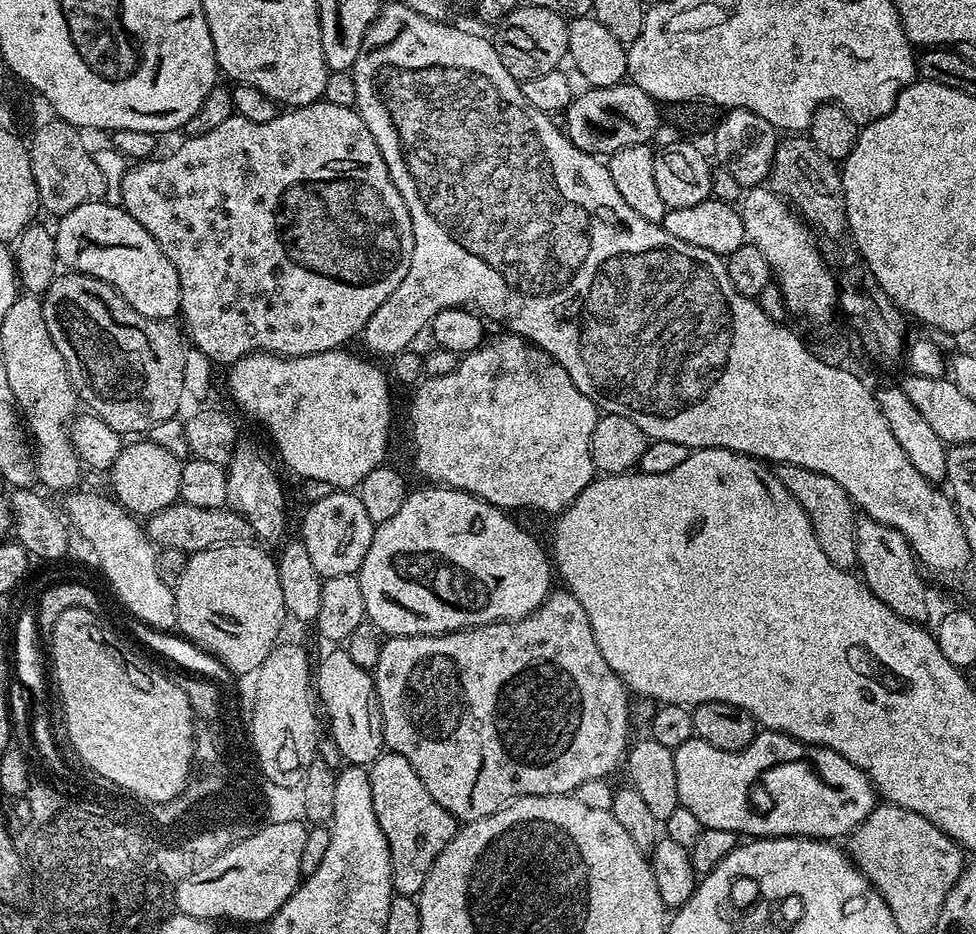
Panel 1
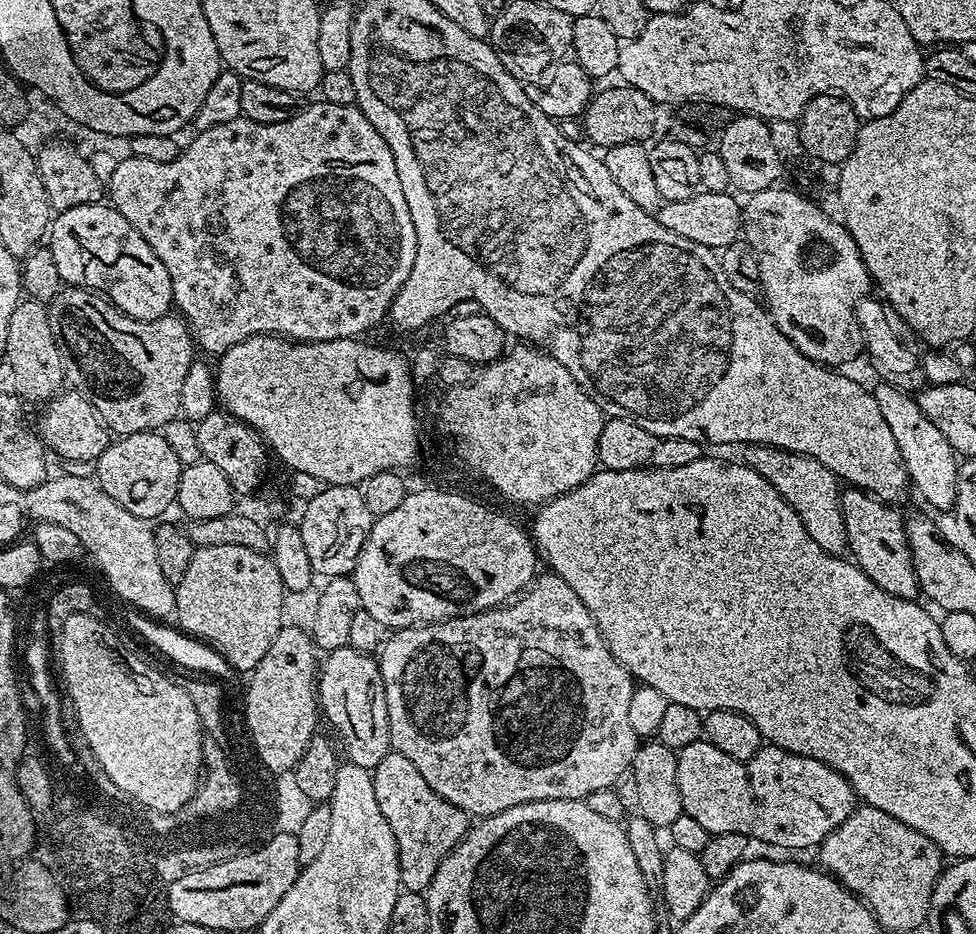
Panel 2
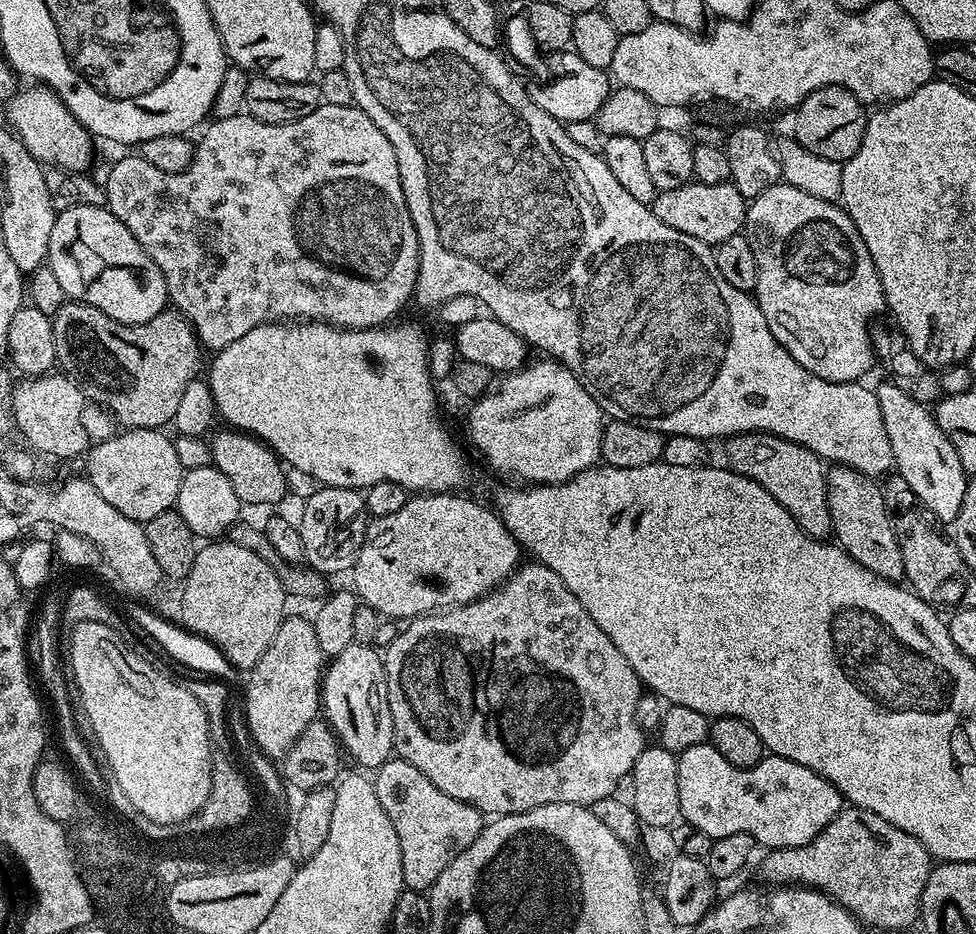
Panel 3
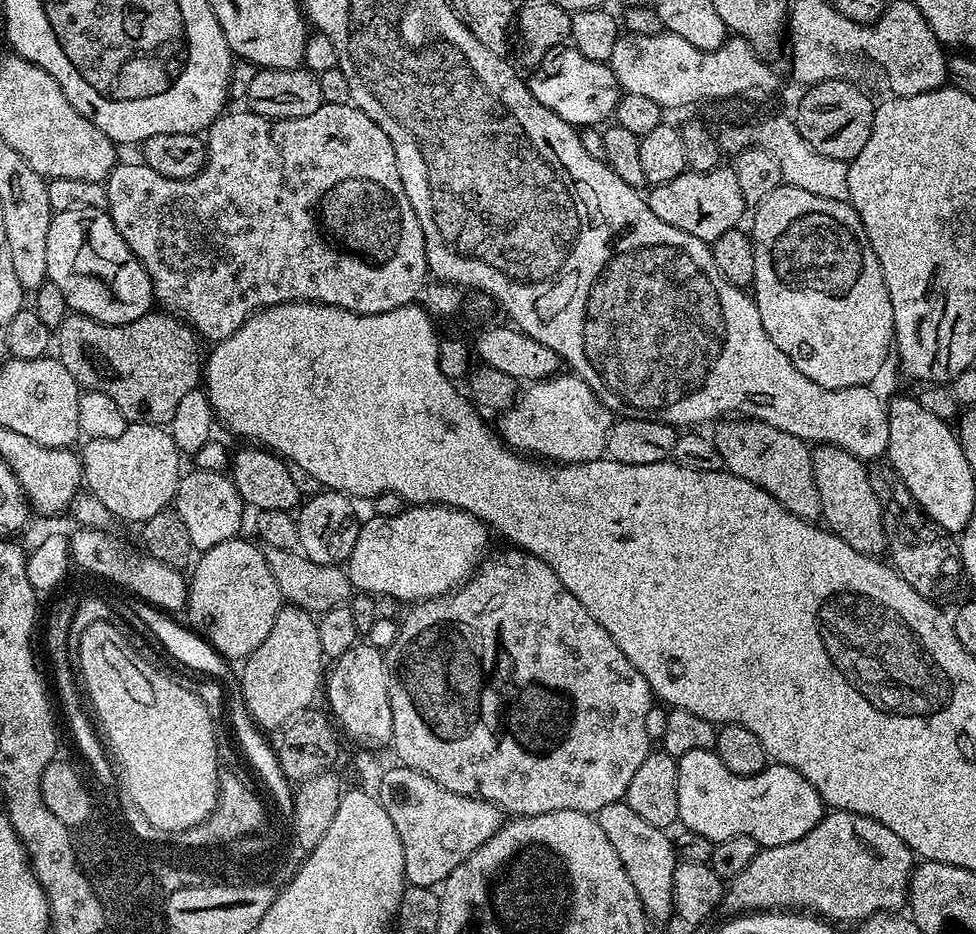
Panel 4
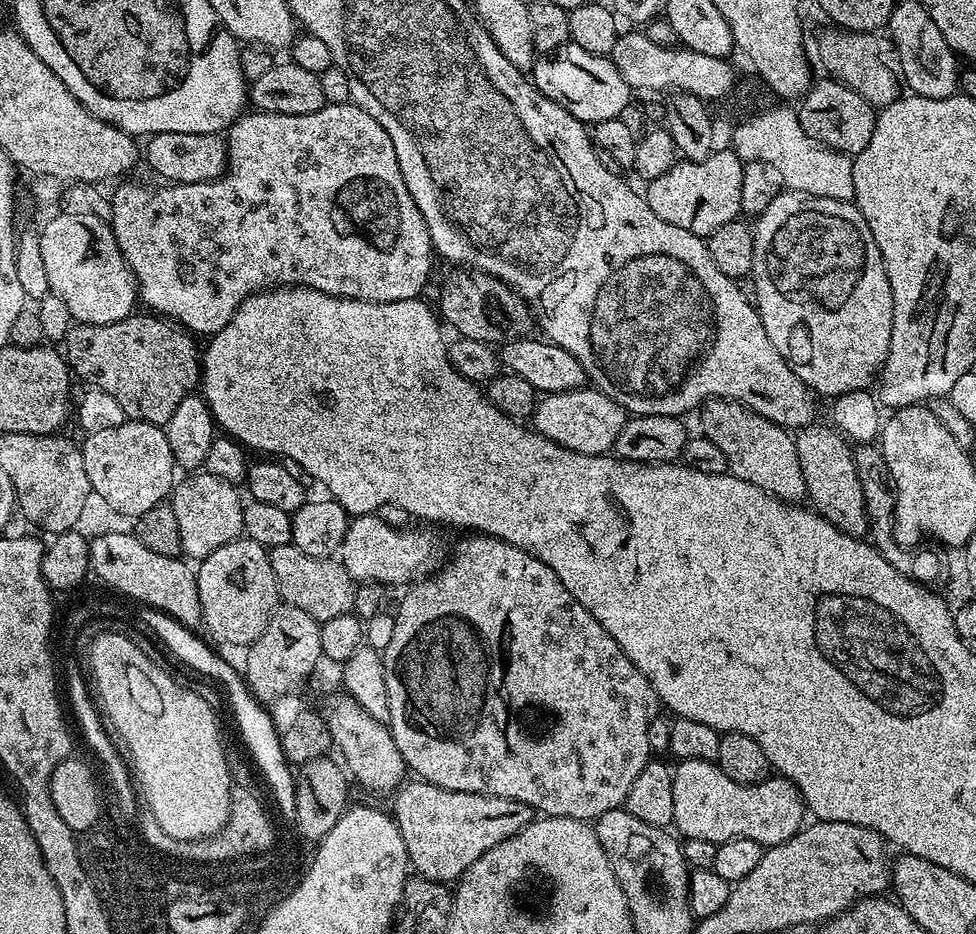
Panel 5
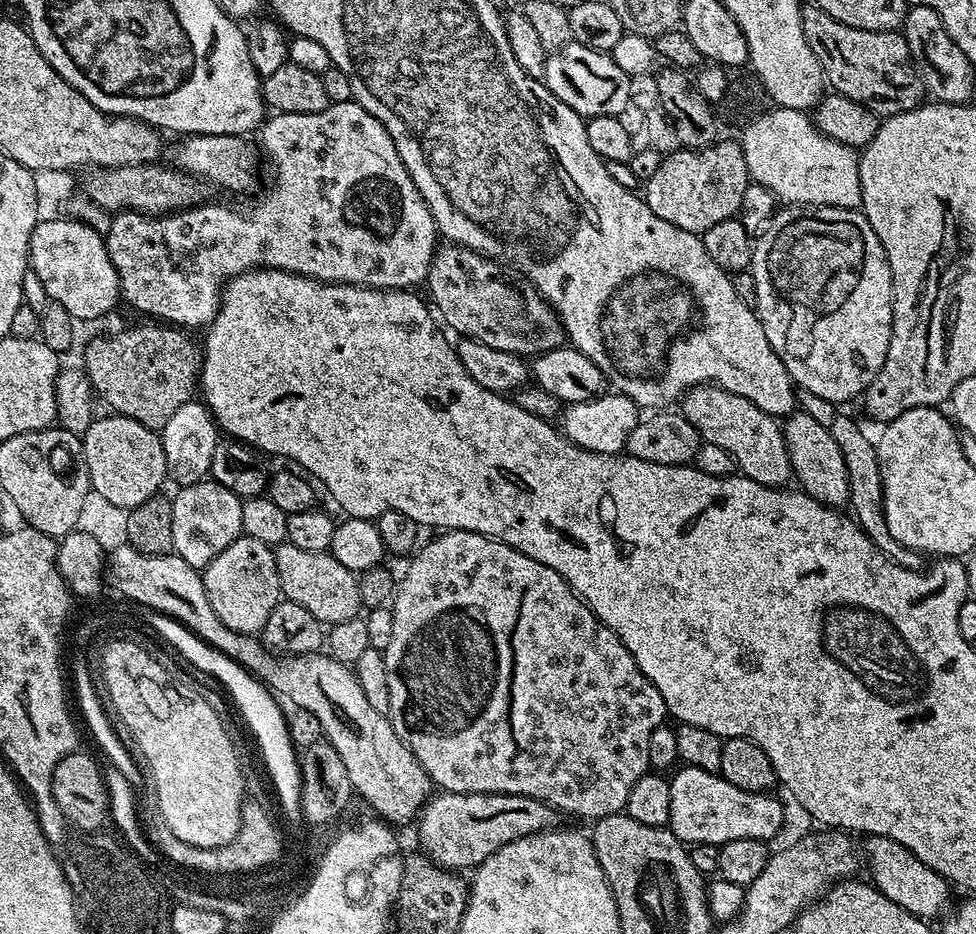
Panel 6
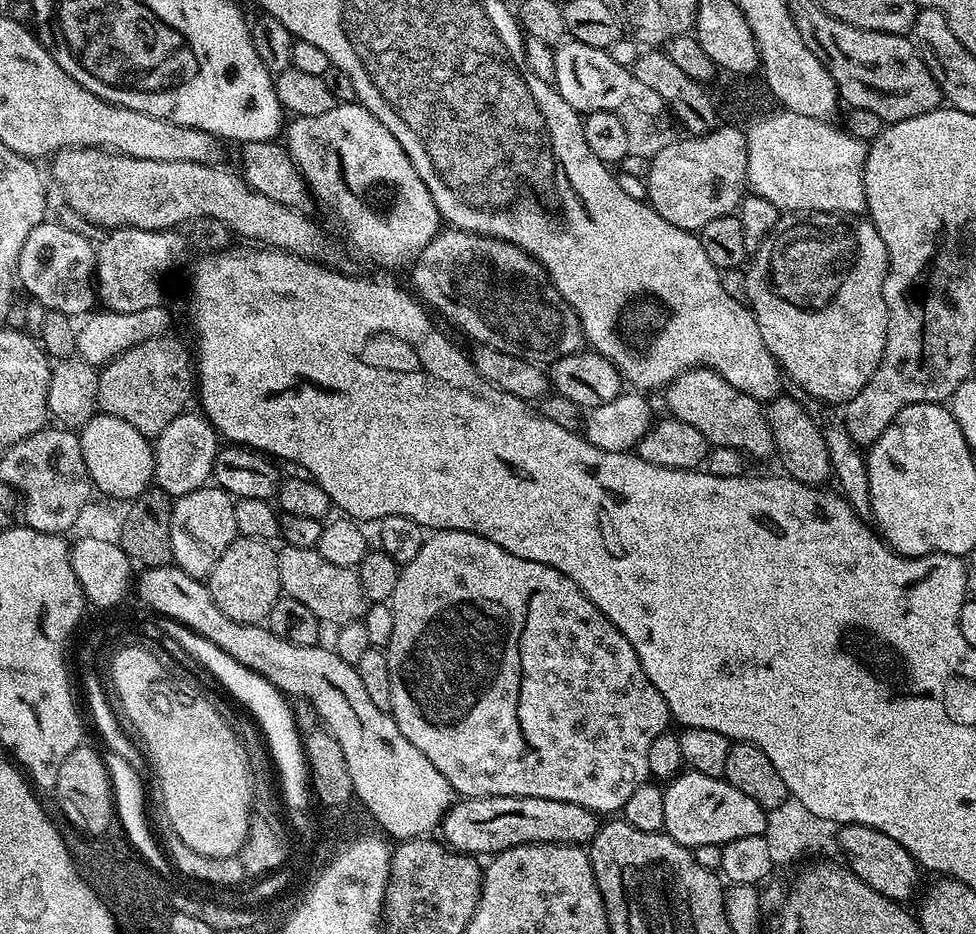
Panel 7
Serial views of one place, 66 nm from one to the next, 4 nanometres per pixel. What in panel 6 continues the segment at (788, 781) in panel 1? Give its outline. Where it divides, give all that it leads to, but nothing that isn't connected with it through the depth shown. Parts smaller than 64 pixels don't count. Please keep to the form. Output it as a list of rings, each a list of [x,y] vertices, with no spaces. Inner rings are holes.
[[[687,766],[679,769],[681,772],[670,780],[670,818],[668,827],[677,838],[683,840],[685,845],[694,844],[725,844],[734,842],[734,838],[754,838],[765,842],[777,839],[783,826],[784,805],[775,800],[775,795],[766,792],[747,792],[738,790],[738,786],[730,786],[715,772],[698,770]]]

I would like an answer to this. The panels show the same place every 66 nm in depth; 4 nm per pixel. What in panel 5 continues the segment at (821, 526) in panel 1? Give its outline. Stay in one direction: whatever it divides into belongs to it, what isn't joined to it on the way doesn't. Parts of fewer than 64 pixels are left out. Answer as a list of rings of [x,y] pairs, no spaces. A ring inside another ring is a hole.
[[[706,400],[699,409],[699,431],[728,459],[728,472],[774,494],[774,498],[800,502],[807,497],[806,478],[802,478],[802,465],[798,462],[795,435],[780,424],[770,422],[757,412],[751,412],[737,400]]]

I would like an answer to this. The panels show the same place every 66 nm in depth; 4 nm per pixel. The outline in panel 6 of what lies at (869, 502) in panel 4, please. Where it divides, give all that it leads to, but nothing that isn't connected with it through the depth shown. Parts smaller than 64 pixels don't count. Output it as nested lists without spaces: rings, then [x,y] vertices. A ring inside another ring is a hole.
[[[793,411],[782,424],[784,441],[786,442],[786,450],[790,454],[795,483],[800,483],[797,485],[807,496],[822,502],[826,507],[837,510],[843,509],[843,504],[845,507],[850,501],[850,478],[846,474],[846,462],[842,459],[842,450],[838,450],[838,442],[834,442],[832,429],[827,423],[823,424],[818,417],[800,411]]]

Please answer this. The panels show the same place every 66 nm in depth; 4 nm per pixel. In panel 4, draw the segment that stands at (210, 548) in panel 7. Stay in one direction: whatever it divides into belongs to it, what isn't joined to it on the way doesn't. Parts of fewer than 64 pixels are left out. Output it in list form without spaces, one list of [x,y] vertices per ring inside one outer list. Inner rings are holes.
[[[201,472],[181,475],[176,491],[174,510],[186,522],[193,549],[207,550],[241,535],[240,523],[244,520],[246,505],[238,490],[232,484],[231,475],[224,472]]]

